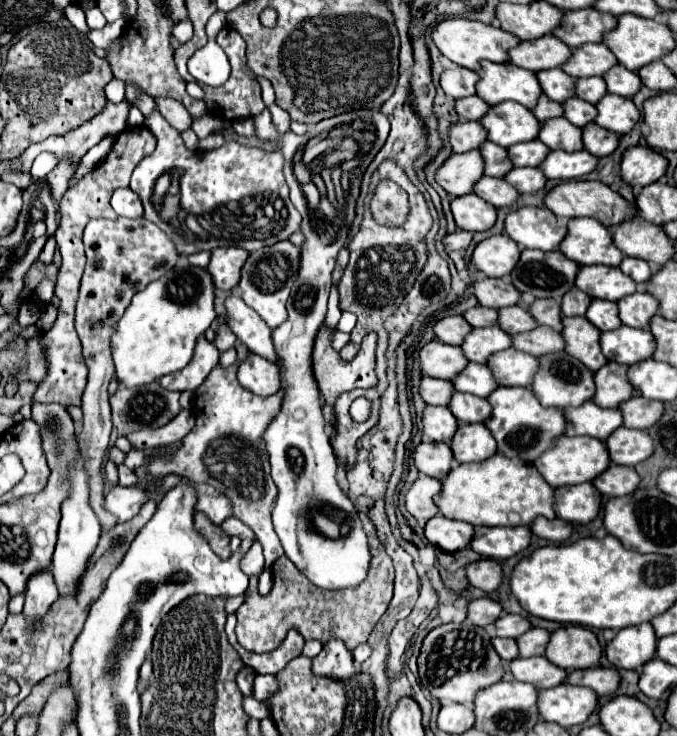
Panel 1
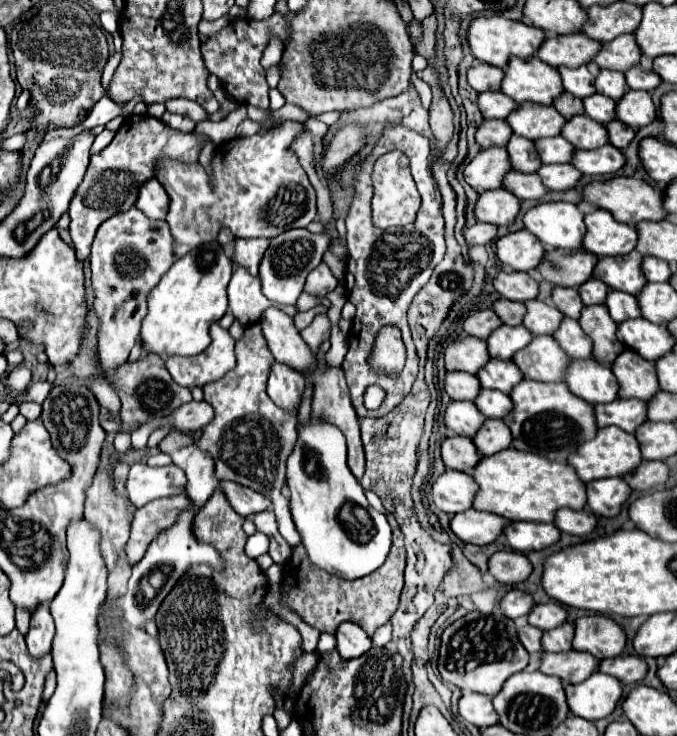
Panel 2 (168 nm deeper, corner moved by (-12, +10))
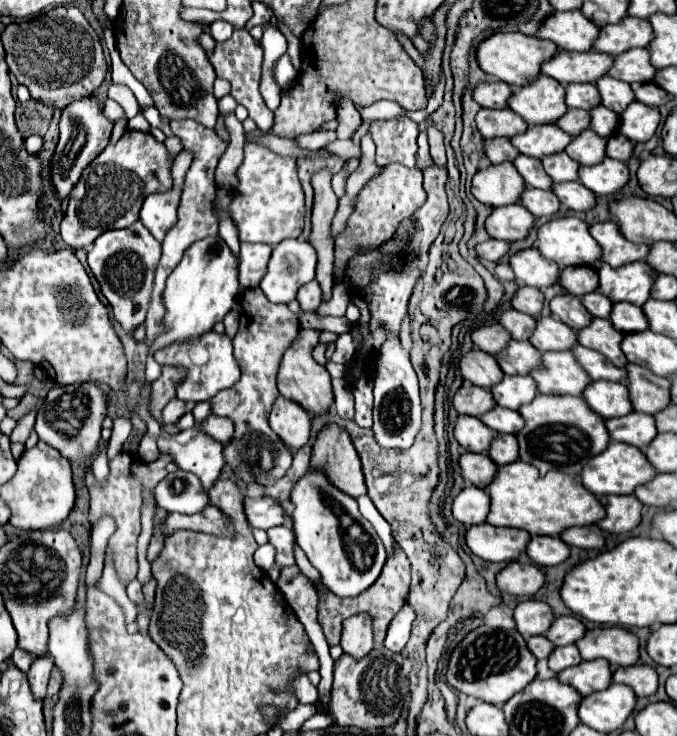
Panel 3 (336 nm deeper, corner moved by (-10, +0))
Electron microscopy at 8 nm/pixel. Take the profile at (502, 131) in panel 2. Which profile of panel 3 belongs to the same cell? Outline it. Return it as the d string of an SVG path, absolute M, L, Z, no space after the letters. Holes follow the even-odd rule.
M494 138L486 140L484 152L492 164L502 164L502 162L512 162L520 152L510 144L508 138Z

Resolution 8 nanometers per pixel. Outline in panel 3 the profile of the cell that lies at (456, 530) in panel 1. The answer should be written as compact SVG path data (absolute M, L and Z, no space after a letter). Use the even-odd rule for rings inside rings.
M492 524L470 526L466 532L466 544L470 550L488 562L512 562L530 542L530 534L518 528L502 528Z

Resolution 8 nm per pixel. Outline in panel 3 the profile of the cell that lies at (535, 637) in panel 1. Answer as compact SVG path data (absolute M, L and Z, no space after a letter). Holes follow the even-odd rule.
M570 644L570 646L560 646L560 648L556 648L556 650L550 654L548 666L550 666L552 672L558 674L558 672L562 672L562 670L566 670L566 668L570 668L570 666L580 664L580 662L582 662L582 656L580 656L578 648L576 648L574 644Z

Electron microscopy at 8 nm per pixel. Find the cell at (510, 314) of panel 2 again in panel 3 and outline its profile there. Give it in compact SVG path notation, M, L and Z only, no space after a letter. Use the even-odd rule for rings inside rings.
M508 310L500 316L500 324L512 334L514 340L528 340L534 332L536 318L522 314L522 312L516 312L516 310Z

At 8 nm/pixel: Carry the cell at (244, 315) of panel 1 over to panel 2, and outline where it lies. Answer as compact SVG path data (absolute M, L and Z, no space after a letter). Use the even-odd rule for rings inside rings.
M270 306L268 310L264 310L260 326L268 342L268 348L278 362L300 372L304 372L306 368L314 368L316 356L310 352L310 348L306 346L292 318L286 312Z

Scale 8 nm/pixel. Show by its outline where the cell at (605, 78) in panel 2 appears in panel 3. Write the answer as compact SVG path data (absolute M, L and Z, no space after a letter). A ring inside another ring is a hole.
M602 76L598 82L596 82L598 90L600 90L600 96L602 96L602 104L618 114L622 114L626 110L626 106L630 102L636 100L630 84L622 82L622 80L616 80L612 76Z

